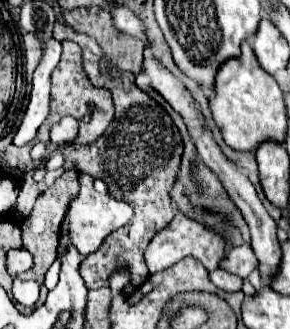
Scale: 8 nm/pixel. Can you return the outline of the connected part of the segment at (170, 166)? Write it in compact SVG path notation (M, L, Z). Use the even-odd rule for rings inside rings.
M61 21L55 23L53 35L57 41L71 39L71 41L79 43L79 47L83 49L83 69L87 71L89 81L95 87L109 89L113 95L113 105L115 105L113 123L107 127L107 131L95 143L87 145L85 149L79 149L79 145L75 145L75 143L61 147L61 153L65 155L63 169L75 167L81 173L103 179L107 185L113 185L113 187L109 187L109 193L113 197L127 201L135 209L133 219L125 227L113 231L95 253L91 253L89 257L83 259L81 277L85 279L85 285L89 289L109 287L109 275L113 273L117 261L121 261L129 269L129 277L131 277L129 283L133 287L139 288L149 277L147 265L143 263L143 251L147 249L151 237L157 231L165 229L177 213L177 207L173 205L173 199L171 199L171 189L175 185L177 173L181 167L183 139L179 135L177 125L169 117L169 113L149 93L139 89L135 85L135 79L129 73L113 71L113 77L101 75L101 71L99 71L101 49L95 43L95 39L91 39L83 33L77 33L75 29L67 27Z

